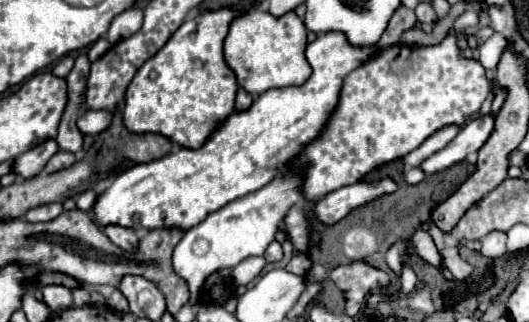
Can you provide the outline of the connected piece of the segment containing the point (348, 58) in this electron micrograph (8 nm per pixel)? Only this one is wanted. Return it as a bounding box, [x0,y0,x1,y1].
[89,33,377,229]

